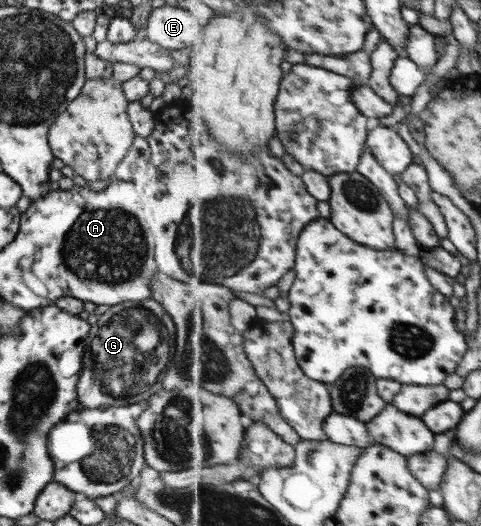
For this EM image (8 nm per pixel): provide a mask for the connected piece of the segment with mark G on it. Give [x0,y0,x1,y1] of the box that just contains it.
[76,298,175,408]

